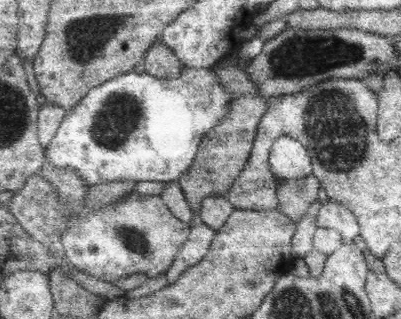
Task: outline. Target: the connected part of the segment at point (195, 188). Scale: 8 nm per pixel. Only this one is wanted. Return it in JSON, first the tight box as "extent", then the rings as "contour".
{"extent":[178,95,280,224],"contour":[[[260,95],[234,98],[227,111],[227,116],[222,122],[218,122],[218,126],[206,132],[194,162],[178,180],[185,199],[194,213],[194,218],[192,218],[194,224],[202,223],[200,204],[204,198],[216,195],[226,196],[234,181],[240,176],[250,158],[258,123],[262,120],[262,116],[266,116],[266,112],[270,108],[270,101],[274,104],[279,100],[280,97],[267,98]]]}

